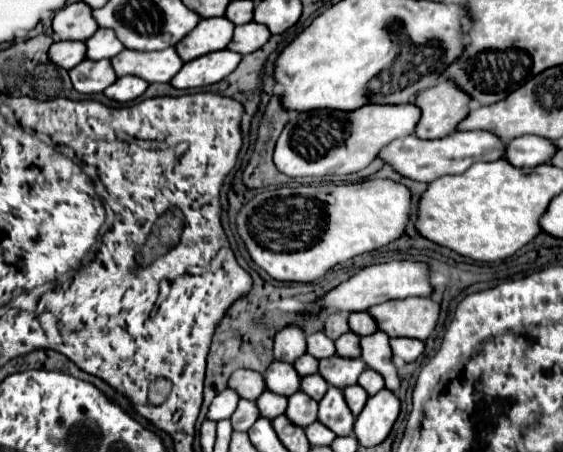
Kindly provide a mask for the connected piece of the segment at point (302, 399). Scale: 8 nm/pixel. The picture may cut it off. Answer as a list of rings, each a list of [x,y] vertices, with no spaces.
[[[297,391],[295,395],[289,397],[289,405],[287,405],[285,415],[291,423],[297,423],[299,427],[305,429],[313,421],[317,421],[317,401],[307,397],[303,391]]]

